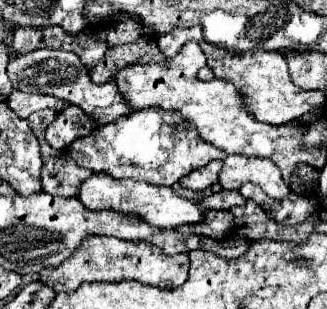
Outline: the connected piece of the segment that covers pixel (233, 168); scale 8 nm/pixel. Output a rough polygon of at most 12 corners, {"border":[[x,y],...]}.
{"border":[[225,155],[223,189],[259,185],[269,197],[291,193],[268,160]]}

